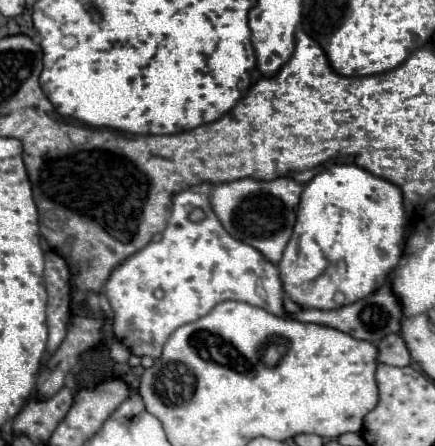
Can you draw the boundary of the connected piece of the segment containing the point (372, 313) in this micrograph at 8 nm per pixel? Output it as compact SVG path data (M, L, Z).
M386 283L380 291L376 291L374 295L356 301L352 305L334 309L334 311L322 311L322 309L304 309L300 313L294 315L294 319L302 321L302 323L318 323L318 325L326 325L326 327L334 327L342 333L348 333L356 339L364 339L370 343L378 343L380 339L384 339L390 333L400 333L400 321L402 321L402 307L398 305L390 283Z

